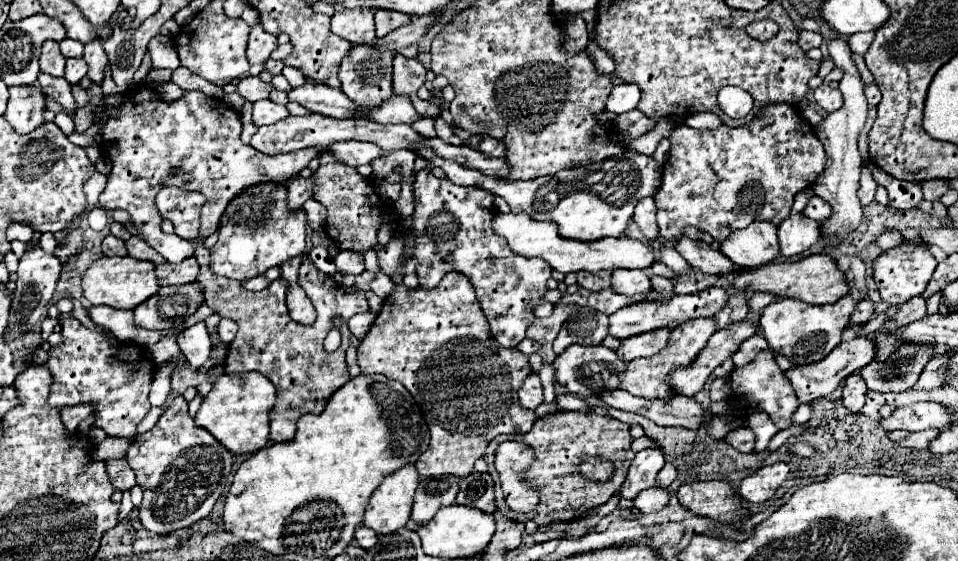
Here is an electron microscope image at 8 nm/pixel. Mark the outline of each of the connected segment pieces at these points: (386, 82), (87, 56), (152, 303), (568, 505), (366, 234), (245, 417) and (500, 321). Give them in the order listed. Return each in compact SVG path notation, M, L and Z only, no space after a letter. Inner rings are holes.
M358 44L352 46L346 58L340 64L338 78L342 82L344 94L354 100L356 104L380 104L386 98L392 96L392 60L394 60L392 50L376 50L374 44Z
M92 40L90 44L86 44L84 48L84 56L82 56L88 64L88 78L102 86L102 80L104 80L104 72L106 72L106 64L108 64L108 58L104 56L104 48L102 48L102 42L100 40Z
M198 282L166 286L134 308L134 320L146 330L168 330L192 316L204 304L204 288Z
M554 412L548 414L544 418L538 418L532 426L530 432L526 434L510 434L510 436L498 436L496 440L492 440L492 444L488 444L484 460L488 464L488 474L494 478L494 486L496 486L496 506L498 510L514 520L514 522L526 522L528 514L520 514L508 508L504 496L502 496L502 488L500 488L500 480L498 480L498 472L494 470L494 452L498 448L498 444L506 442L506 440L516 440L522 444L528 444L534 452L536 452L536 460L530 466L530 470L526 472L524 480L530 488L534 488L540 496L538 506L532 510L534 514L534 522L540 524L538 530L546 532L546 524L550 522L570 522L580 518L582 514L586 514L588 510L602 506L608 502L610 496L614 496L614 492L622 486L626 472L630 468L632 458L636 456L630 448L632 444L632 436L630 436L630 426L624 422L618 422L610 416L598 416L598 414L582 414L582 412ZM588 458L606 458L610 462L614 462L614 476L608 482L590 482L588 478L584 478L578 472L578 464L582 464Z
M324 154L320 156L320 166L314 172L314 180L316 180L314 200L324 204L328 210L326 232L332 238L332 242L340 250L366 252L368 248L372 248L376 244L376 232L382 224L382 214L388 212L388 206L384 204L384 200L380 202L368 178L360 176L356 168L338 162L332 154Z
M258 372L240 376L222 374L214 382L210 394L202 400L200 410L194 416L194 424L208 430L232 454L254 454L260 448L268 446L268 414L274 406L274 400L274 384Z
M428 168L420 170L414 180L412 228L416 246L412 258L420 262L420 286L424 288L434 288L444 274L454 270L468 276L490 322L492 336L504 348L516 348L534 320L532 308L542 302L552 268L540 258L516 256L508 244L504 244L504 238L492 232L494 214L494 196L490 192L456 186L448 180L438 180Z

